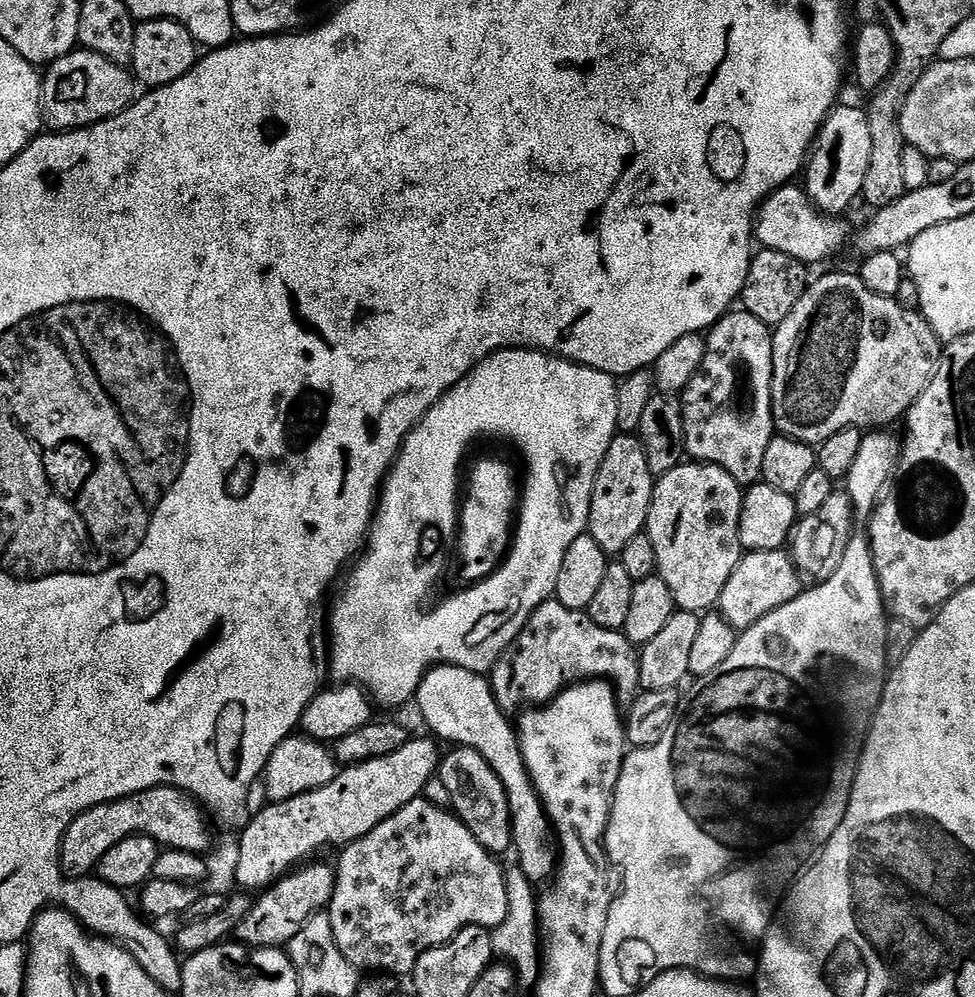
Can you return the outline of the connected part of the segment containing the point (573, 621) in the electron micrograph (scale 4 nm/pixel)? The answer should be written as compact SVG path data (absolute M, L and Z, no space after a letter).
M555 598L545 599L535 607L532 617L527 617L524 631L519 633L518 643L514 648L516 657L512 660L512 684L528 706L551 704L552 699L565 688L586 680L608 681L616 689L616 698L621 705L627 706L636 699L641 691L640 657L637 645L631 644L623 631L606 630L589 618L587 611L570 610Z

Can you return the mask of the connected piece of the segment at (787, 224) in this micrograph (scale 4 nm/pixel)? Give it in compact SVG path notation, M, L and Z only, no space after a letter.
M799 183L784 184L760 205L754 221L754 240L761 249L778 250L790 254L790 258L801 260L806 266L813 266L843 250L848 240L848 228L840 220L843 219L821 212Z

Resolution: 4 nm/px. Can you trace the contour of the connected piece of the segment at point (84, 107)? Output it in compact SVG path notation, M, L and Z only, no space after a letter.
M77 50L56 61L42 80L42 116L49 129L66 132L117 116L137 99L137 81L127 67L87 50Z

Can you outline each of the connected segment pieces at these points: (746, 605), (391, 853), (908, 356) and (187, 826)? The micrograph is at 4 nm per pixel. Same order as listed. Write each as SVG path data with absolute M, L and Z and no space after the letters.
M787 551L748 552L741 555L734 574L726 582L720 595L718 611L727 618L732 627L743 630L754 626L766 614L786 606L802 591L802 577L796 571L792 557Z
M421 798L412 800L403 808L395 812L390 819L383 820L370 834L366 834L361 840L355 840L354 843L347 845L340 856L340 865L335 865L336 889L332 895L332 901L328 904L326 915L330 918L330 926L334 930L334 942L338 950L346 958L348 964L353 964L361 973L364 974L387 974L393 978L411 977L414 966L426 950L437 948L443 944L448 944L454 937L462 931L463 928L478 926L489 930L497 928L506 918L508 909L508 895L506 894L506 875L505 869L500 869L500 864L493 853L488 852L480 843L459 816L451 811L437 808L431 799Z
M832 272L829 276L824 276L821 280L813 279L808 285L808 289L802 294L798 306L790 314L790 318L783 320L781 324L775 325L772 332L772 365L774 374L772 375L772 423L775 431L782 436L788 436L792 440L797 440L803 444L819 446L826 442L826 438L834 438L838 430L847 428L858 428L861 430L884 430L895 420L903 421L908 415L908 411L918 402L918 398L930 386L930 382L936 373L936 367L940 364L942 355L942 341L934 334L932 327L924 321L924 317L919 311L904 308L899 299L874 294L861 282L859 275L848 272Z
M148 788L133 796L109 800L107 804L86 810L68 827L60 843L60 872L69 880L85 879L105 854L114 850L118 842L131 836L148 836L171 851L204 854L212 844L212 832L208 824L210 820L205 809L178 788Z

